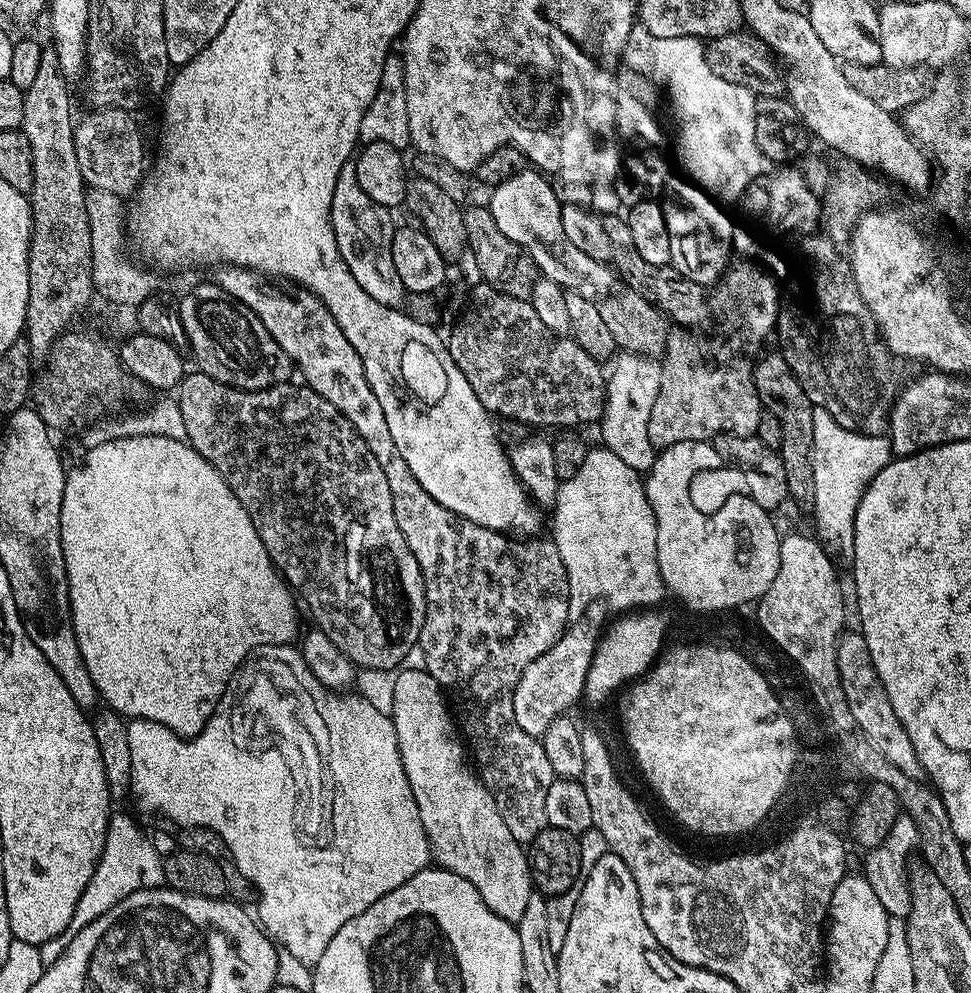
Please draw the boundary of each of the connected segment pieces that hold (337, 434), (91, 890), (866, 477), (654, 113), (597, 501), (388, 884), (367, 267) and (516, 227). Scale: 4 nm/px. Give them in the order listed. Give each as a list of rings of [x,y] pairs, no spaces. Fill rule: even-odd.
[[[189,371],[181,380],[178,389],[178,403],[182,410],[182,419],[186,421],[187,443],[191,444],[198,454],[202,454],[202,458],[206,458],[206,462],[210,462],[210,466],[214,466],[218,474],[222,474],[226,486],[230,486],[238,502],[242,502],[246,514],[250,514],[250,522],[254,522],[254,530],[258,530],[258,538],[266,546],[268,557],[302,604],[304,599],[304,604],[316,623],[313,625],[319,632],[326,634],[326,638],[330,638],[330,642],[334,642],[334,646],[338,646],[338,650],[342,650],[342,654],[346,654],[357,669],[373,668],[392,672],[399,669],[407,661],[404,659],[419,645],[420,631],[424,625],[428,603],[424,597],[424,579],[418,566],[418,558],[414,558],[410,546],[406,546],[406,538],[402,538],[402,530],[398,530],[398,518],[394,518],[394,498],[390,498],[390,482],[386,474],[382,474],[378,458],[370,454],[370,446],[362,442],[354,426],[350,426],[348,419],[338,410],[334,410],[334,406],[330,406],[326,398],[322,398],[303,383],[292,383],[285,382],[275,384],[273,388],[259,388],[256,392],[247,392],[244,388],[232,388],[218,382],[205,372]]]
[[[113,811],[109,815],[100,860],[96,863],[96,869],[90,882],[86,882],[82,896],[78,898],[78,906],[74,906],[70,925],[73,933],[90,926],[90,922],[94,922],[94,918],[106,914],[106,910],[110,910],[118,902],[122,902],[122,898],[126,898],[138,890],[165,887],[164,862],[158,851],[154,850],[149,837],[149,833],[147,831],[144,833],[126,813]]]
[[[814,407],[814,442],[812,443],[812,469],[814,470],[814,502],[811,511],[816,511],[816,530],[825,552],[837,561],[851,561],[854,550],[854,514],[866,486],[893,459],[891,443],[883,435],[867,436],[861,432],[846,430],[824,408]]]
[[[633,27],[616,74],[616,131],[623,139],[641,140],[639,143],[644,146],[660,146],[667,136],[672,136],[676,160],[684,167],[683,175],[713,200],[729,206],[769,171],[770,162],[758,150],[754,138],[756,96],[746,86],[734,85],[714,74],[705,47],[705,41],[695,36],[656,38],[645,28]]]
[[[603,446],[589,447],[574,478],[560,482],[556,503],[551,505],[550,512],[550,539],[562,558],[562,566],[566,566],[569,617],[583,617],[597,602],[603,602],[609,609],[612,607],[616,614],[624,614],[629,610],[655,609],[664,604],[666,589],[658,570],[658,530],[654,510],[648,501],[641,473],[630,470],[630,466],[626,466],[618,454]]]
[[[260,672],[260,684],[252,684],[256,676],[244,676],[240,684],[236,684],[240,692],[248,692],[248,724],[256,724],[256,728],[204,728],[197,736],[185,739],[161,724],[132,722],[124,732],[124,740],[128,743],[128,776],[132,779],[132,796],[137,806],[144,812],[157,812],[173,820],[180,828],[206,827],[216,831],[221,836],[227,855],[234,858],[237,870],[251,882],[258,897],[254,912],[260,927],[280,948],[290,950],[294,958],[314,966],[318,958],[322,958],[330,938],[334,938],[334,934],[338,934],[338,930],[342,930],[350,918],[358,918],[358,914],[362,914],[362,910],[370,910],[378,898],[386,898],[390,890],[398,890],[402,882],[410,882],[414,874],[429,867],[432,847],[426,838],[422,818],[418,818],[418,802],[414,802],[414,790],[410,790],[406,770],[402,770],[402,756],[398,754],[398,736],[394,734],[394,728],[288,728],[288,724],[292,724],[292,720],[288,720],[288,716],[292,716],[288,680],[293,679],[293,674],[284,672],[284,676],[280,676],[284,684],[274,688],[276,680]],[[276,712],[284,716],[284,728],[264,728],[264,724],[272,724],[268,716],[276,716]]]
[[[355,161],[344,163],[339,171],[329,216],[339,254],[350,274],[358,281],[358,286],[361,286],[370,298],[377,299],[383,305],[399,307],[403,298],[406,298],[406,293],[393,262],[392,246],[396,222],[392,218],[391,209],[374,202],[362,190],[358,183]]]
[[[536,170],[516,172],[491,189],[489,196],[492,197],[486,200],[486,206],[494,214],[498,230],[536,263],[543,279],[552,280],[565,292],[582,294],[582,298],[597,302],[613,295],[618,284],[615,271],[605,261],[582,254],[582,250],[566,238],[566,230],[562,230],[562,206],[554,196],[552,181],[547,175]]]

